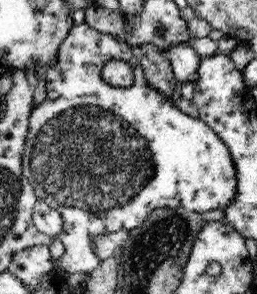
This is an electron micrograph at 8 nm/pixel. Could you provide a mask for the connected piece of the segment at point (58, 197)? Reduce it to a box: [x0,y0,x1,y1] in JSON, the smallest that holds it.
[21,23,237,275]

